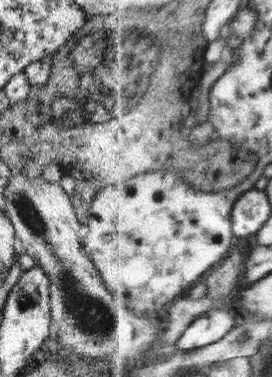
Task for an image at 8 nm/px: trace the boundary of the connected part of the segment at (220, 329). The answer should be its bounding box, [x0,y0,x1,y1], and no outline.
[176,309,236,350]

